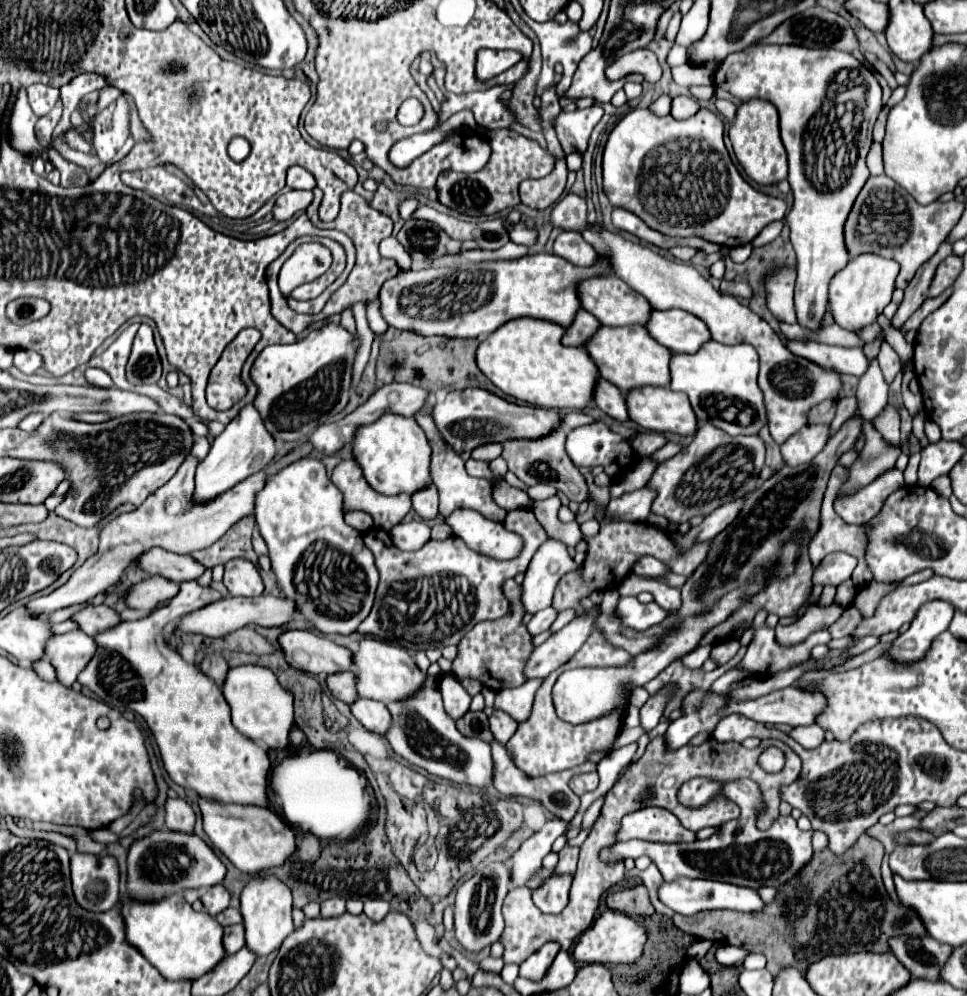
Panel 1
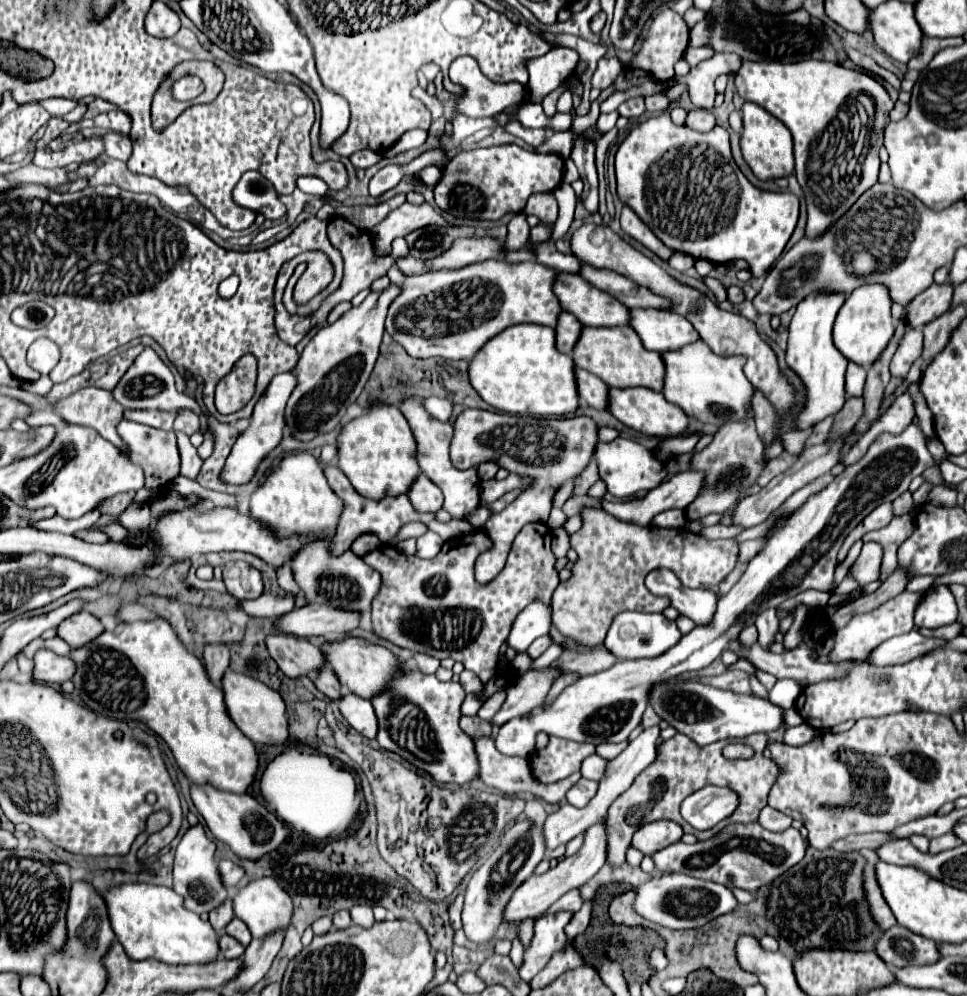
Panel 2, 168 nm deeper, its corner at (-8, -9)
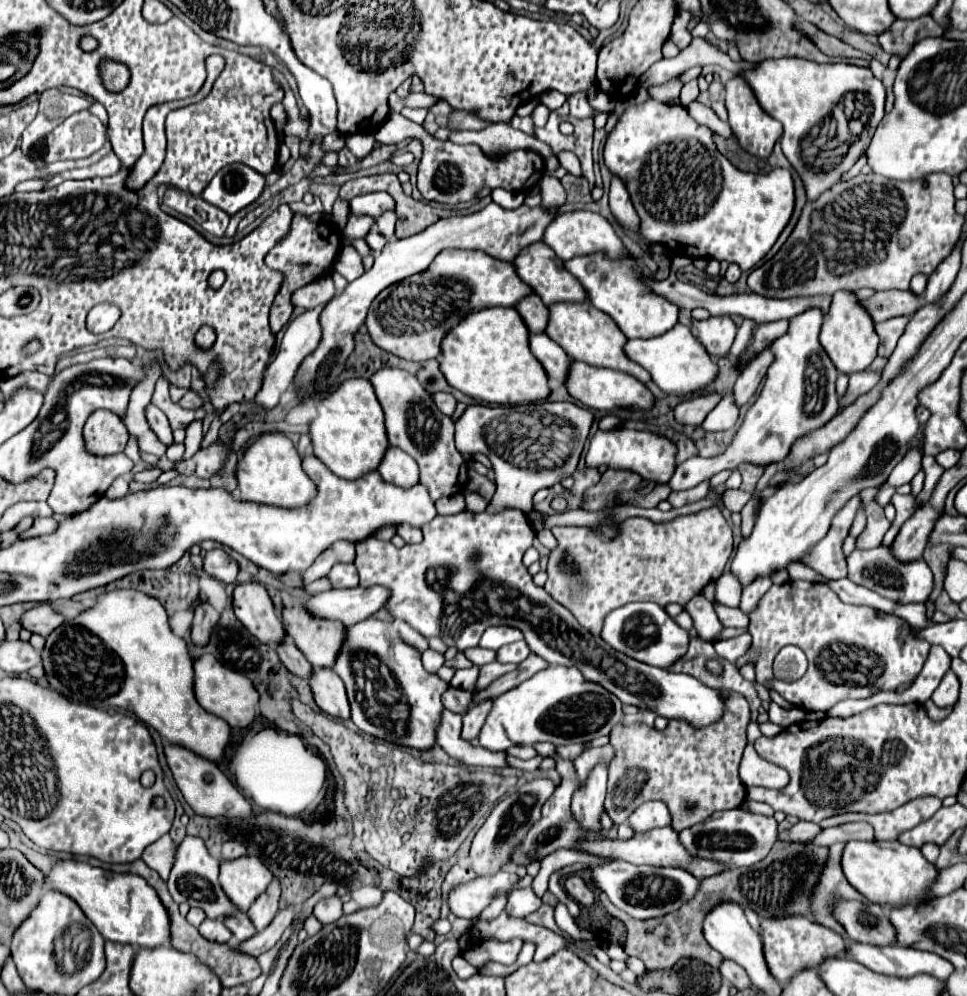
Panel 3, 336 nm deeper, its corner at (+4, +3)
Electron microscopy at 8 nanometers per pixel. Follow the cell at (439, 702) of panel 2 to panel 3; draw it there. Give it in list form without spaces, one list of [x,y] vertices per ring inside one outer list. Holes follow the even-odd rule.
[[[368,617],[362,623],[344,627],[344,647],[340,647],[332,669],[346,685],[350,719],[360,731],[412,749],[430,749],[434,745],[442,711],[440,697],[448,683],[422,667],[420,651],[400,637],[392,621]]]

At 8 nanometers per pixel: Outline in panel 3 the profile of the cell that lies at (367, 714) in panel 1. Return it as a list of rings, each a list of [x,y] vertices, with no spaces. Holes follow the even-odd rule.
[[[322,667],[312,669],[310,689],[312,689],[316,705],[324,713],[332,717],[350,719],[350,705],[346,699],[344,683],[332,669],[322,669]]]

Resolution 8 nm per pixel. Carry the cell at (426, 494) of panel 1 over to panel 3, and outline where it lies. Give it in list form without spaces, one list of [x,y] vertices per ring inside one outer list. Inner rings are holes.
[[[388,447],[384,453],[384,459],[380,461],[378,473],[386,483],[398,485],[398,487],[412,487],[418,483],[418,465],[416,461],[400,451],[398,447]]]

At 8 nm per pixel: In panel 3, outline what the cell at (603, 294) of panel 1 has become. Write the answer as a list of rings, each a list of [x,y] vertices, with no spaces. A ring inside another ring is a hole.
[[[538,241],[538,243],[532,243],[530,247],[524,247],[514,259],[512,259],[512,265],[514,269],[518,271],[518,277],[532,287],[532,291],[536,295],[540,295],[540,299],[544,301],[544,305],[552,305],[552,303],[560,303],[560,301],[568,301],[568,303],[580,303],[580,301],[586,301],[586,293],[582,289],[582,285],[578,283],[576,277],[572,277],[562,261],[556,257],[556,253],[544,243],[544,241]]]

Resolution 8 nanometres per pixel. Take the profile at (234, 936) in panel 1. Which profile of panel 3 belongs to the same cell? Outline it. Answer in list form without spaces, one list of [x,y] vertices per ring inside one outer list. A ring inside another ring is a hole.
[[[204,919],[202,925],[198,927],[200,935],[208,941],[216,941],[216,943],[228,943],[228,939],[232,937],[232,933],[226,929],[226,925],[222,921],[214,921],[214,919]]]

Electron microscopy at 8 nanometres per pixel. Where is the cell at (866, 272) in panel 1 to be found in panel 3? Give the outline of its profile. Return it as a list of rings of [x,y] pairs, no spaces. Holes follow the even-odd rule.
[[[836,291],[830,311],[824,317],[824,325],[820,331],[820,345],[828,353],[838,373],[852,375],[856,371],[868,369],[868,365],[876,359],[878,351],[878,335],[874,331],[872,317],[858,305],[858,299],[852,291]]]

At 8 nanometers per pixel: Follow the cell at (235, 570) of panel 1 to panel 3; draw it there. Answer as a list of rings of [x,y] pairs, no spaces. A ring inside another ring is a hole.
[[[210,549],[204,555],[204,571],[208,575],[216,577],[218,581],[236,583],[238,563],[228,553],[224,553],[222,549]]]

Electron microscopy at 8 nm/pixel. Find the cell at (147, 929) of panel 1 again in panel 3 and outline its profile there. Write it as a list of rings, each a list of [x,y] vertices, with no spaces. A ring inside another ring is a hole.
[[[60,859],[44,879],[50,889],[60,891],[74,899],[84,915],[94,923],[104,939],[114,943],[128,943],[134,947],[152,949],[170,943],[168,911],[160,903],[160,897],[148,883],[132,873],[112,873],[74,859]]]

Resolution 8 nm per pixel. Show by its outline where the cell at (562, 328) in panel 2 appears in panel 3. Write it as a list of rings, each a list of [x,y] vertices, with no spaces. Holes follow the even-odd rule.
[[[530,293],[528,297],[520,299],[514,309],[520,313],[524,323],[528,325],[530,333],[542,333],[548,323],[548,307],[542,303],[542,299],[536,293]]]

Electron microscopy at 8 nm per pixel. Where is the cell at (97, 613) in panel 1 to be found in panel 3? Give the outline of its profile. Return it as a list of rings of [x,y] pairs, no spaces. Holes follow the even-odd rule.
[[[42,603],[32,607],[30,611],[26,611],[20,621],[18,621],[24,629],[28,629],[30,633],[48,637],[60,623],[64,623],[64,617],[52,611],[50,603]]]

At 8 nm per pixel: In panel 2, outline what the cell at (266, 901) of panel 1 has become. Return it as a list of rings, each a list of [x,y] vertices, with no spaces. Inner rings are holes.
[[[272,877],[250,881],[232,901],[236,917],[248,925],[256,939],[290,927],[292,899]]]

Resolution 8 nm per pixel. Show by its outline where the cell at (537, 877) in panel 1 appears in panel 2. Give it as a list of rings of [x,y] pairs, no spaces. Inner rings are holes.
[[[604,821],[598,825],[592,825],[586,831],[586,841],[582,845],[582,849],[566,859],[560,859],[560,863],[552,869],[548,869],[542,875],[532,875],[530,879],[526,879],[516,893],[512,895],[506,911],[504,911],[504,921],[518,921],[518,919],[526,919],[526,917],[540,917],[552,903],[556,903],[564,893],[568,893],[570,889],[582,887],[588,879],[592,879],[598,869],[606,863],[606,833],[604,833]]]

